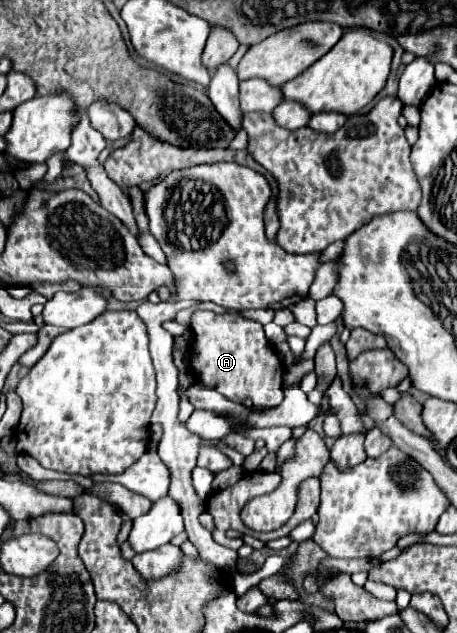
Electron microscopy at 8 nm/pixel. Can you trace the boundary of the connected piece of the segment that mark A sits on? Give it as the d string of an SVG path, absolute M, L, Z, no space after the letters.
M196 310L192 314L190 328L196 334L190 364L206 388L220 392L232 402L244 402L250 398L254 406L270 408L282 402L284 366L266 340L262 324L246 320L238 314L214 314L210 310Z

